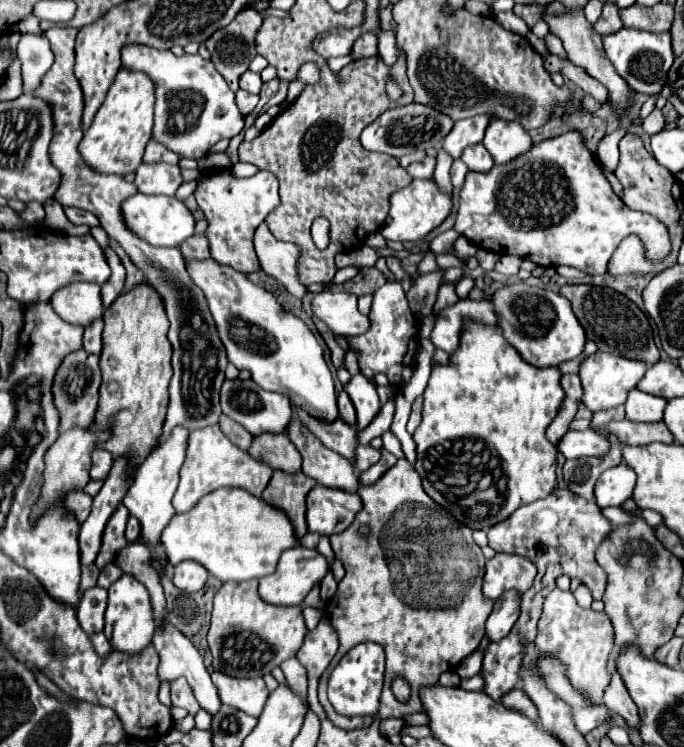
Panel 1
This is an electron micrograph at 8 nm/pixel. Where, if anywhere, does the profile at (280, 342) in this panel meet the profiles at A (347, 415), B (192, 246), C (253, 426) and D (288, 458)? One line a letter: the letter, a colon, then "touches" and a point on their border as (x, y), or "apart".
A: touches (337, 406)
B: touches (198, 257)
C: touches (274, 391)
D: apart

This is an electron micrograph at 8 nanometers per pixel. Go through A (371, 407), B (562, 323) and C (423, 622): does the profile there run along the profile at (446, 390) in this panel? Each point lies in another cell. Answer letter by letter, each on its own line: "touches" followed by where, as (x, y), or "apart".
A: apart
B: touches (521, 354)
C: touches (438, 502)

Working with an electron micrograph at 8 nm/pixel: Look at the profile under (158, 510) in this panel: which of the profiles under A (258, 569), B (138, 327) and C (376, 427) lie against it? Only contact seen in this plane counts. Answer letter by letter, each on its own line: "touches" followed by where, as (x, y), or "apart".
A: touches (165, 526)
B: touches (148, 455)
C: apart

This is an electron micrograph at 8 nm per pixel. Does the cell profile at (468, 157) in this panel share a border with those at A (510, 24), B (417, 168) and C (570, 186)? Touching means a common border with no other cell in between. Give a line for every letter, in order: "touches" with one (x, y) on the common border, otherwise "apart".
A: apart
B: apart
C: touches (482, 172)

